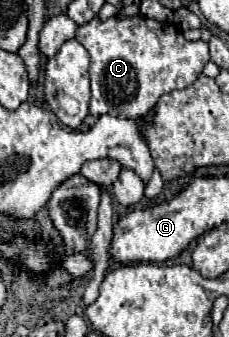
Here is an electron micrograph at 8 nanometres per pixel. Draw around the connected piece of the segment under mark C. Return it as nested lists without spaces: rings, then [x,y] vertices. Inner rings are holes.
[[[135,16],[135,18],[109,18],[105,22],[99,22],[97,18],[91,20],[85,26],[77,28],[77,42],[81,42],[89,56],[91,56],[91,106],[89,112],[93,116],[101,114],[111,114],[119,118],[139,118],[145,116],[157,100],[173,90],[187,88],[189,84],[195,82],[195,76],[203,70],[205,62],[209,62],[209,46],[203,40],[189,42],[183,38],[183,32],[169,22],[157,22],[151,18]]]

